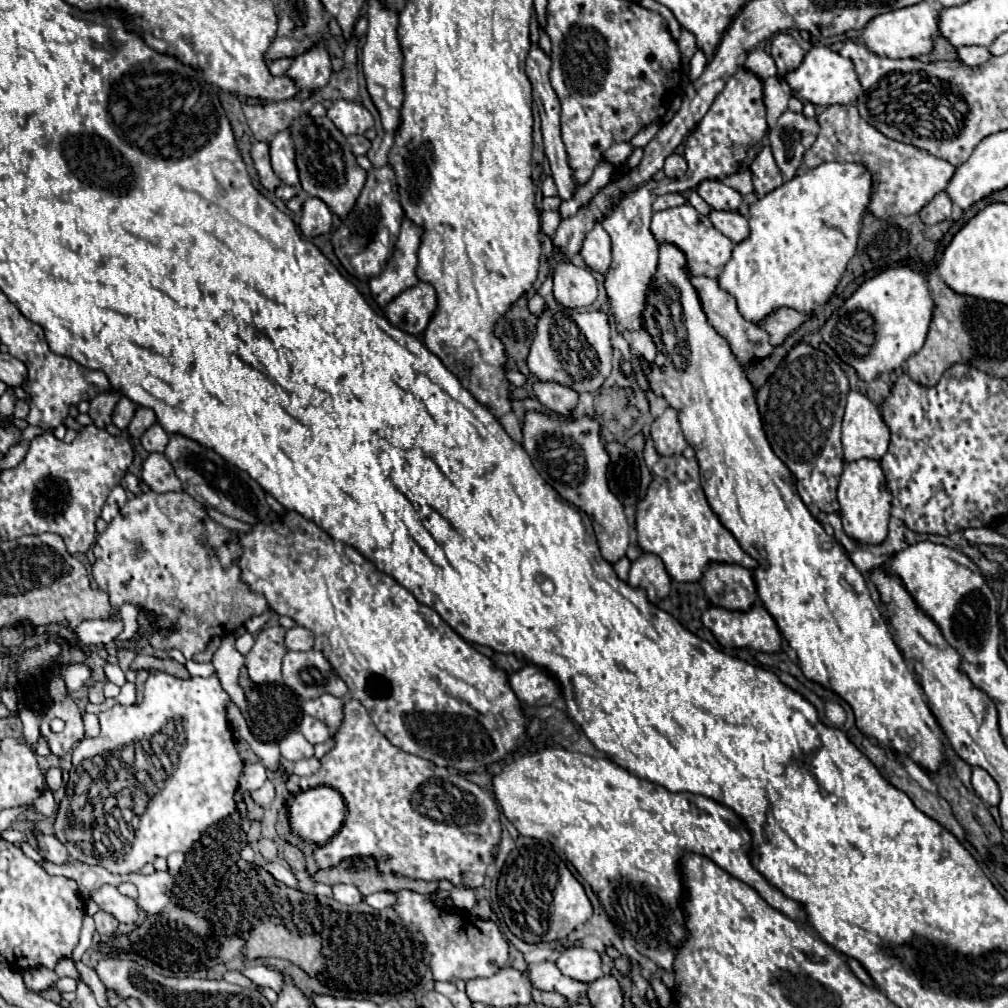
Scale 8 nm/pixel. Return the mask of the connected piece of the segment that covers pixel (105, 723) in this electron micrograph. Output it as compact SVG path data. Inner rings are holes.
M150 674L144 682L144 700L138 706L112 706L100 714L100 734L96 738L84 738L72 754L72 766L78 768L84 762L102 756L112 750L120 750L128 744L150 740L162 732L170 722L178 724L178 764L174 772L164 780L164 788L148 802L146 812L140 816L134 840L120 852L112 852L110 858L96 856L96 850L86 850L76 842L70 842L64 832L64 824L54 826L54 834L68 848L72 860L104 866L114 874L140 872L144 864L154 862L156 856L168 856L172 852L188 852L202 832L218 820L230 816L236 810L234 792L238 788L238 776L242 760L238 756L234 736L226 720L228 694L222 690L218 676L180 680L170 674Z

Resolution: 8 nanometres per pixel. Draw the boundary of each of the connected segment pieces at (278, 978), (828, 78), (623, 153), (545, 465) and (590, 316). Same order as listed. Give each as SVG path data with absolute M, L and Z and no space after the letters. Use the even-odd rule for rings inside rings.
M246 966L242 970L242 974L246 974L250 980L254 980L258 986L272 988L276 992L280 992L284 986L284 976L278 970L270 970L266 966Z
M812 46L802 64L788 72L784 76L784 80L788 82L788 86L804 100L812 102L812 104L822 104L822 106L830 106L830 104L850 104L856 102L858 98L858 76L854 72L854 66L850 64L850 60L842 58L838 52L830 50L828 46Z
M620 142L620 144L614 144L610 146L604 154L602 154L602 160L612 164L612 166L620 166L622 160L626 160L626 156L632 152L632 146L626 144L626 142Z
M526 412L522 434L522 446L532 458L534 468L566 502L584 510L590 516L590 520L602 528L602 532L594 532L600 554L606 562L616 564L626 554L630 542L630 526L620 500L608 490L606 466L610 458L600 440L600 424L594 418L564 420L550 418L538 412Z
M552 302L552 310L544 310L538 332L528 354L530 374L542 382L556 382L576 392L596 392L612 370L612 344L608 316L596 312L570 312Z

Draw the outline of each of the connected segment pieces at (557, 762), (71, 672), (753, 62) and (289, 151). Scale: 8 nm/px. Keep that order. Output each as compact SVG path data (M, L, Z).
M544 748L534 754L514 756L514 760L494 776L494 794L506 818L522 836L548 840L566 854L566 858L598 894L602 908L610 916L612 924L624 932L622 938L628 940L642 956L650 958L658 966L658 972L674 970L676 952L682 948L682 942L688 936L686 914L682 908L686 892L680 866L686 854L700 854L710 858L730 876L750 884L772 908L780 910L796 922L806 924L804 906L784 896L752 866L752 836L744 820L728 806L722 806L706 796L690 792L672 794L658 784L634 776L612 760L594 758L562 748Z
M68 664L64 668L64 682L70 692L76 692L78 688L82 688L86 680L90 680L90 670L84 664Z
M752 50L748 54L748 60L744 64L748 70L752 70L756 76L760 78L768 78L768 76L776 76L776 66L774 60L764 52L764 50Z
M278 132L270 140L270 158L272 158L272 170L274 174L290 186L298 184L298 170L294 164L294 146L290 144L288 132Z

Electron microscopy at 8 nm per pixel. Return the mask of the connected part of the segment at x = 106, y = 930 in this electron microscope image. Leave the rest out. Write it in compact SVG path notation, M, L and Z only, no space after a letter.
M96 912L94 916L94 924L96 924L96 932L98 934L116 934L118 928L118 920L114 920L114 916L106 914L106 912Z

